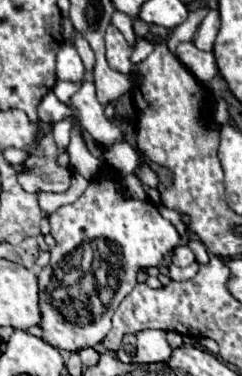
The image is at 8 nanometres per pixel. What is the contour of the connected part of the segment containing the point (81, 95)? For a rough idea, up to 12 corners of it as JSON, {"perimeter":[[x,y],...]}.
{"perimeter":[[92,80],[70,98],[84,130],[104,148],[124,140],[116,120],[106,120]]}

